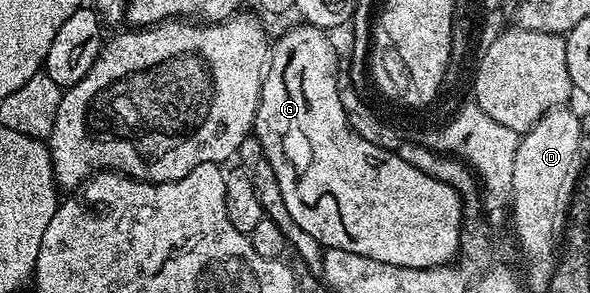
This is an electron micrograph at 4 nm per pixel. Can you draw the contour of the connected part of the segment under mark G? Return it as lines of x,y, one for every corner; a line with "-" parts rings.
299,25
292,27
280,40
273,42
266,64
260,100
256,110
256,122
254,124
254,139
260,142
262,157
270,161
270,169
274,169
274,177
278,177
278,189
282,189
282,201
286,201
286,213
294,217
294,221
301,229
306,229
315,241
318,241
324,249
334,248
345,250
346,253
361,254
362,257
373,258
374,261
385,262
386,265
400,267
438,267
451,264
457,258
461,250
462,224
464,223
464,201
459,191
450,186
446,181
430,177
430,173
422,173
414,165
402,161
402,157
396,151
387,151
378,145
370,145
366,137
358,137
354,129
347,121
347,111
339,100
338,93
338,57
334,48
330,45
330,37
327,30
311,25

